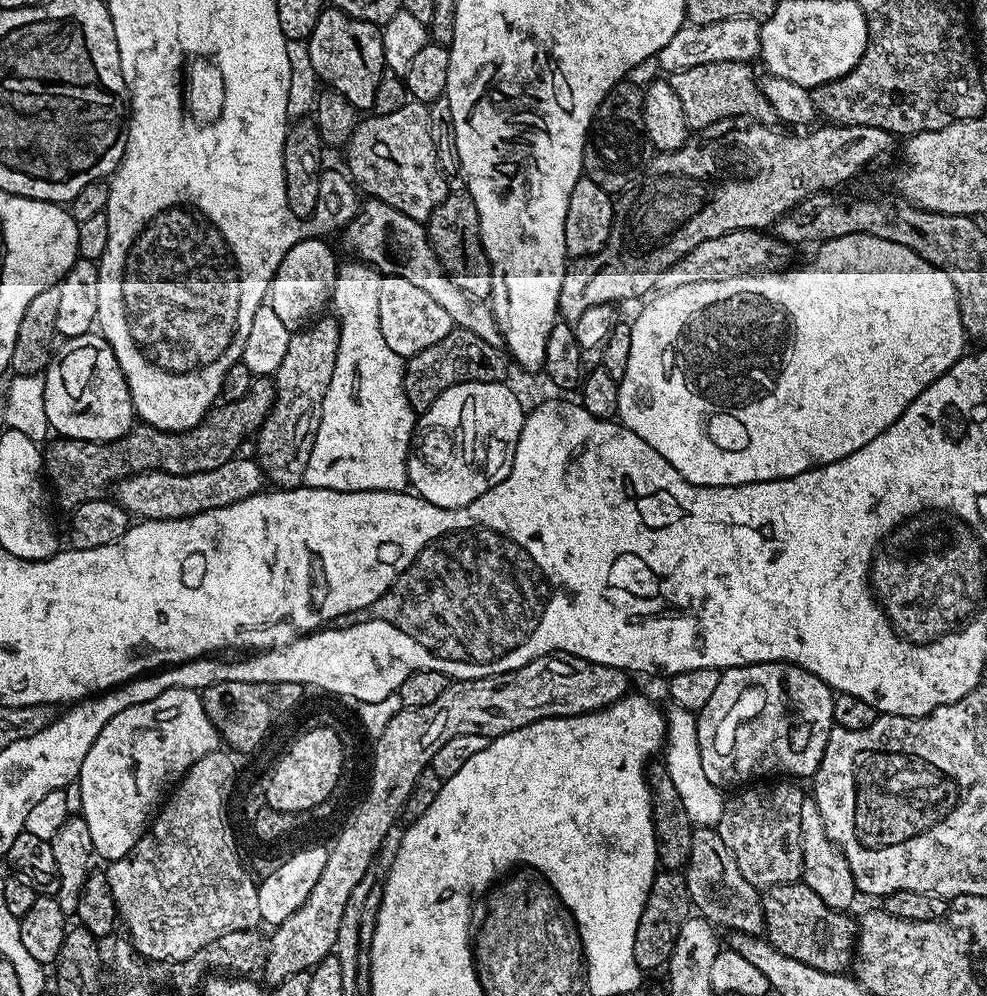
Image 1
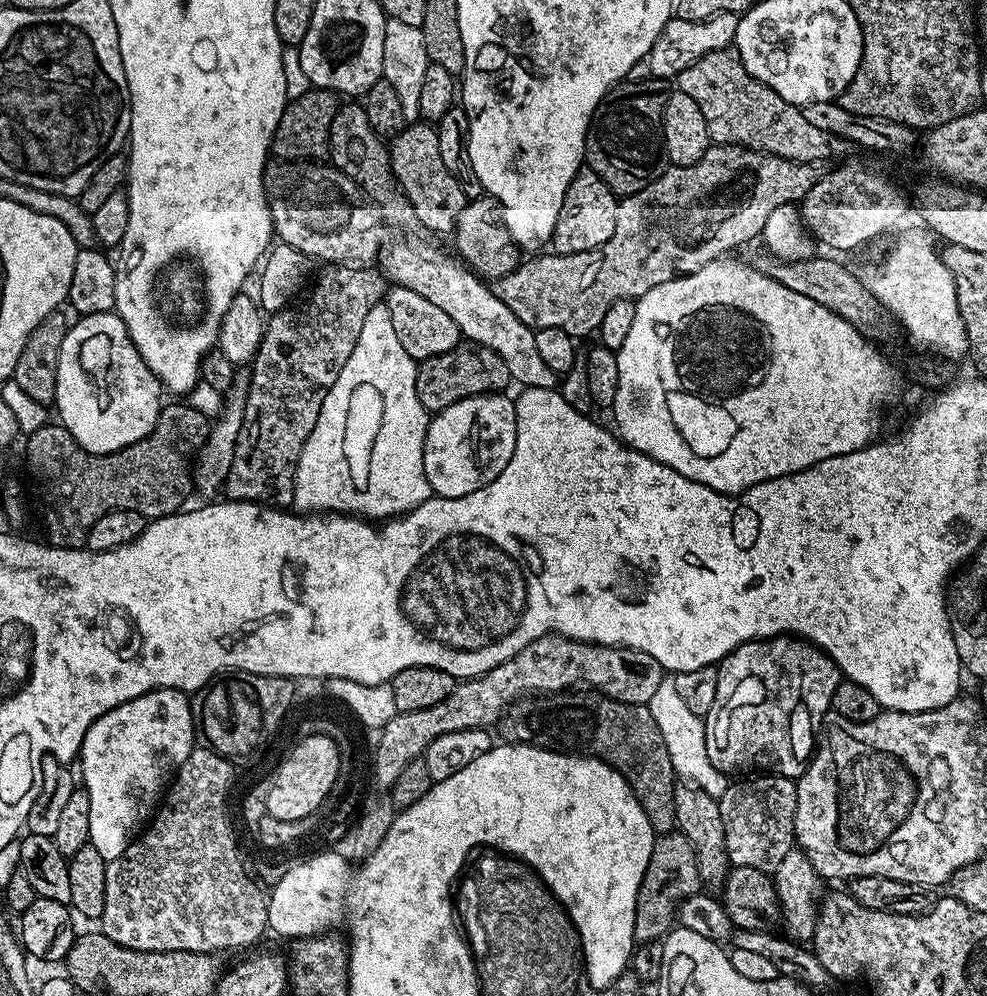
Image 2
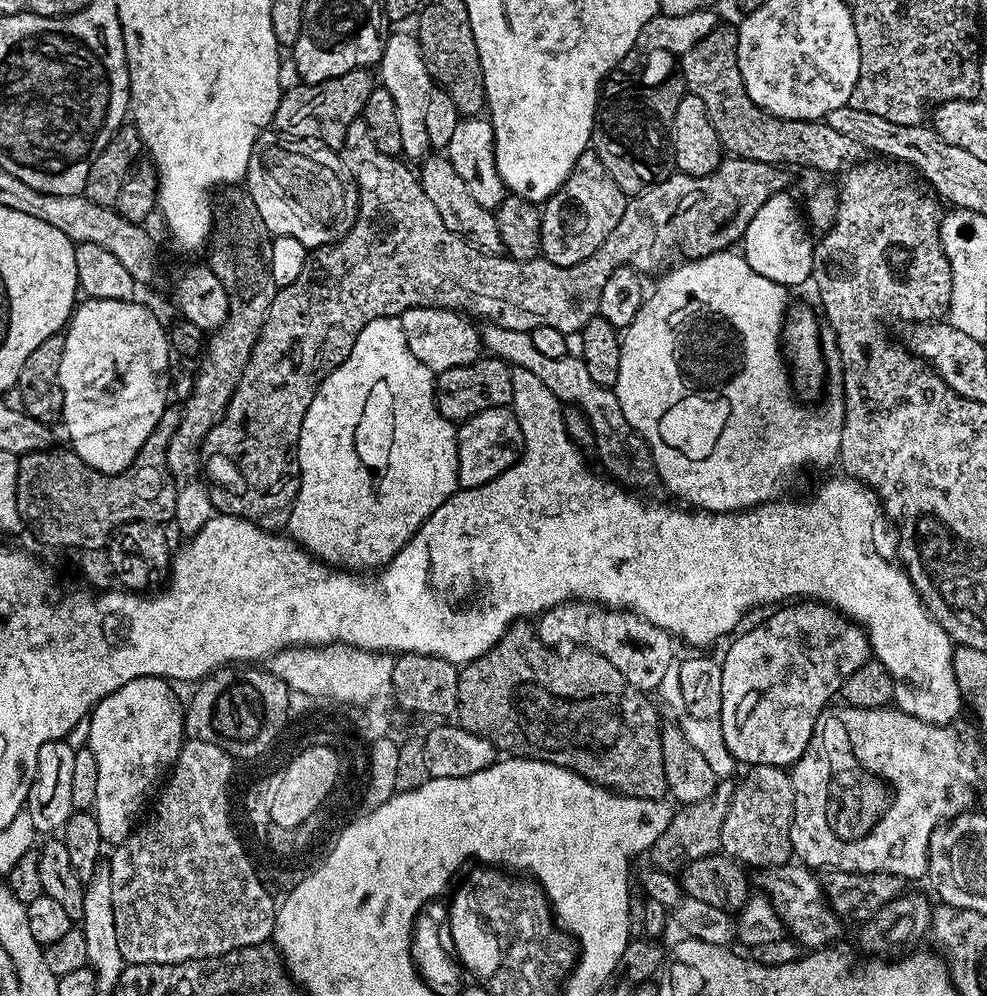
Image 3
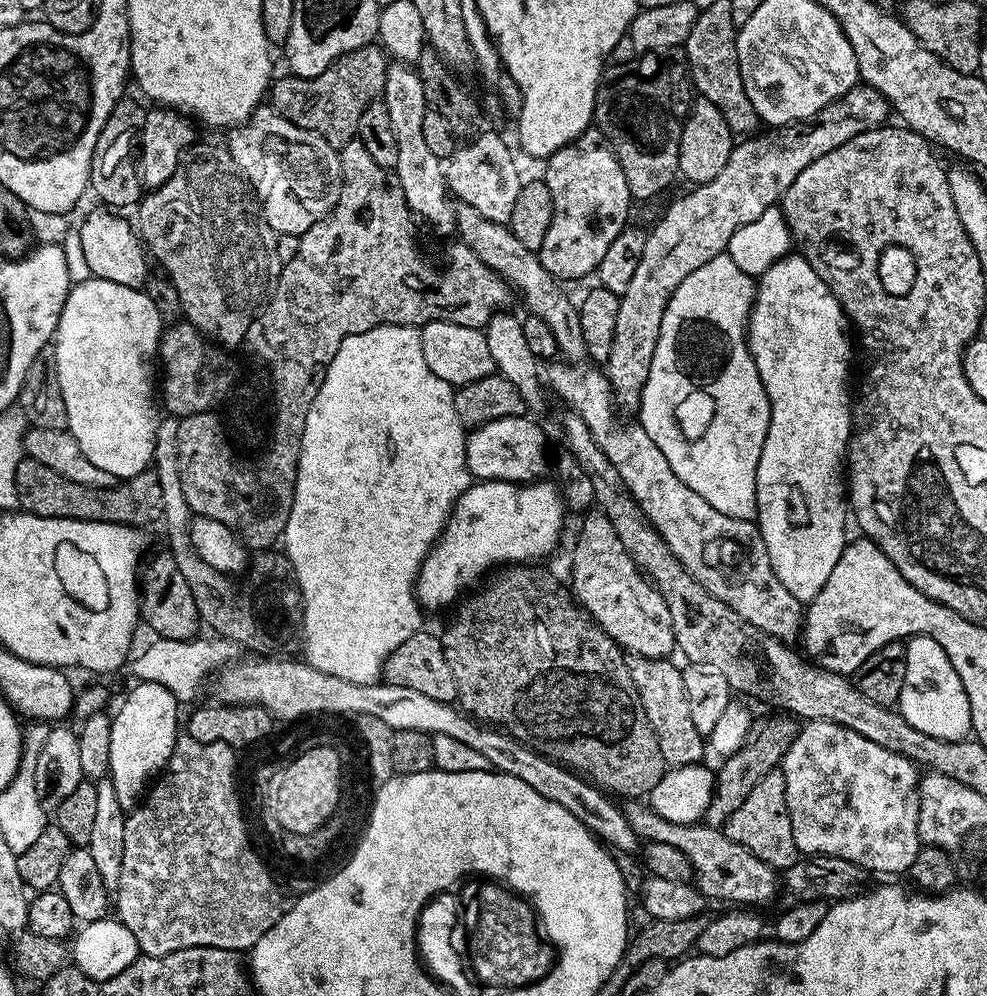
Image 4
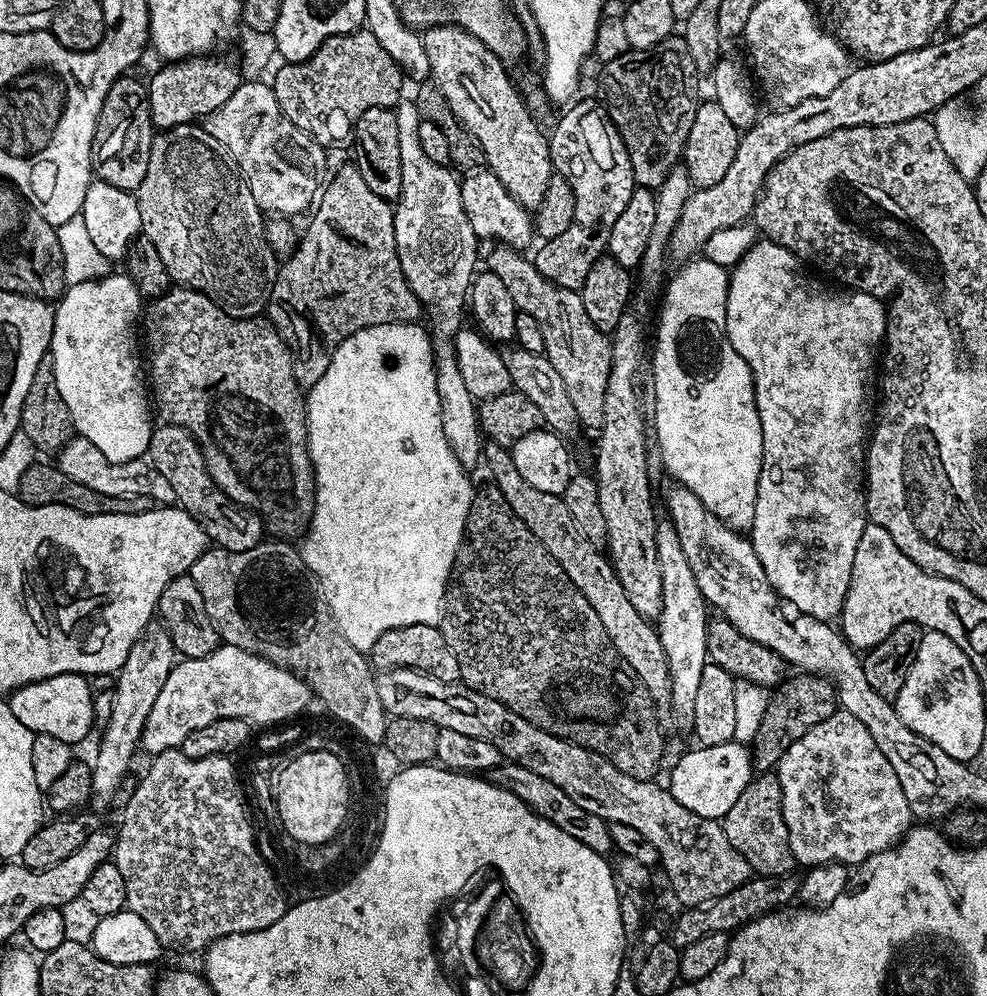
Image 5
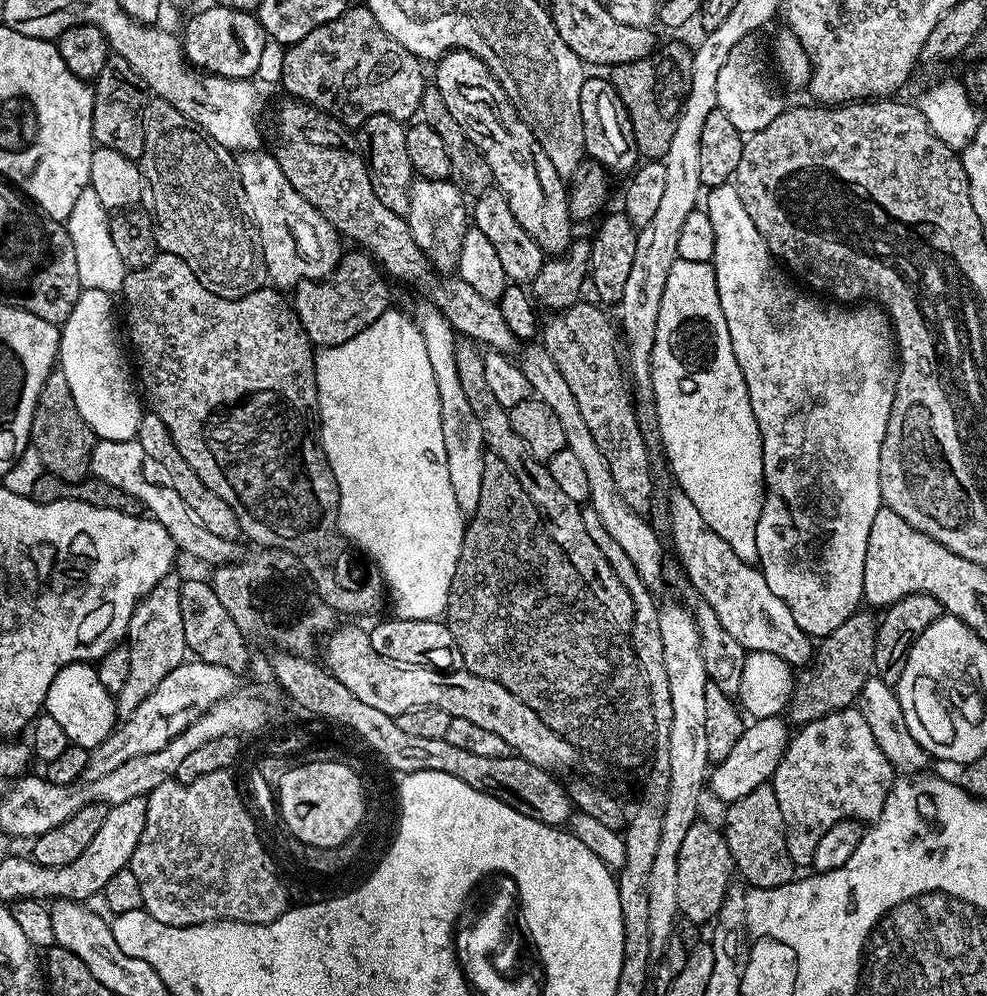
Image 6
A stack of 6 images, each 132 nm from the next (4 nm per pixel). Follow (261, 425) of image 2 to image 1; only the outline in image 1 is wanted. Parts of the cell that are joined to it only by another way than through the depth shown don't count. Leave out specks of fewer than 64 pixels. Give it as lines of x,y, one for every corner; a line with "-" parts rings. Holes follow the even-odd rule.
324,319
292,332
290,346
286,346
286,358
282,358
282,366
278,366
274,377
276,401
254,437
254,459
264,471
267,483
280,490
299,488
304,484
306,462
310,462
310,450
314,450
314,438
322,418
322,402
330,378
334,378
340,326
335,319

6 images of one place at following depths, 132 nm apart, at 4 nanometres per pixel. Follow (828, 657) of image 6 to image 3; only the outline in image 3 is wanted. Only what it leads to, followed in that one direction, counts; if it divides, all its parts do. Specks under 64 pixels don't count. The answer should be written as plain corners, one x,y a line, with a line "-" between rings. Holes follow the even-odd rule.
721,779
712,796
702,802
677,807
670,818
670,826
658,834
650,849
651,863
666,873
675,873
690,860
715,856
721,851
722,822
726,822
726,810
730,806
733,781

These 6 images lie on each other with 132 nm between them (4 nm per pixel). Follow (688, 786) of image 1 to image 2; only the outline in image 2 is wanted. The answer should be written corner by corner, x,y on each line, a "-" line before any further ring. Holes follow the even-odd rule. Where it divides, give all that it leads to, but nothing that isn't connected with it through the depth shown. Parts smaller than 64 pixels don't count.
665,678
647,706
650,714
654,714
654,722
658,722
658,730
662,730
662,742
666,742
666,750
670,750
670,762
677,777
693,788
701,788
706,794
717,798
721,796
728,788
729,777
710,762
710,754
706,754
705,721
698,714
693,714
682,698
678,698
675,679

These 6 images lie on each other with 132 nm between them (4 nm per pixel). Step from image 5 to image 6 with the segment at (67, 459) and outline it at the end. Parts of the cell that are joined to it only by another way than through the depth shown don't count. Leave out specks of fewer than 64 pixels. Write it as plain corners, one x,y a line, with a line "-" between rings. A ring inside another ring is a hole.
97,439
92,448
90,472
95,479
110,482
110,486
118,486
126,490
126,494
134,494
134,498
138,498
138,502
144,504
151,518
157,520
170,532
171,543
177,544
186,555
193,556
204,564
210,564
209,566
226,564
233,559
233,541
218,538
218,534
210,534
210,530
206,530
206,526
198,522
190,506
182,502
178,490
174,490
171,484
167,482
156,484
158,469
154,458
150,458
150,454
146,454
146,450
142,450
142,446
135,439
126,442

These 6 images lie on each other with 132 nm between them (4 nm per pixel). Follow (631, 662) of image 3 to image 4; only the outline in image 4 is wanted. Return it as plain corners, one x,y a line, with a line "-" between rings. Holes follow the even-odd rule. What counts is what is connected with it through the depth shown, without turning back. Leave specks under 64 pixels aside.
592,510
583,517
584,525
572,548
570,591
598,627
624,649
625,653
662,660
677,651
670,610
651,580
636,567
608,513

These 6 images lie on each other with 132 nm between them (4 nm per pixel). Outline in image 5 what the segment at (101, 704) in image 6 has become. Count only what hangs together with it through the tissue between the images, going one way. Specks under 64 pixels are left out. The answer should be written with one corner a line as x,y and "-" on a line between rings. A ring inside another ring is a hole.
71,672
70,674
55,675
54,678
39,680
38,683
27,684
24,688
11,693
7,697
10,710
14,710
15,716
23,722
35,734
50,734
51,737
59,738
67,744
79,745
95,727
93,712
93,689
90,690
89,679
81,676
80,673

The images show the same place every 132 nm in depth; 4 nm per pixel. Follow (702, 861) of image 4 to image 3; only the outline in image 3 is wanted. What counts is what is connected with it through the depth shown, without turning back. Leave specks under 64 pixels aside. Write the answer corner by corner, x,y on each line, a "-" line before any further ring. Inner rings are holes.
789,862
779,864
777,868
763,869
759,876
759,891
767,896
778,918
797,945
804,947
805,944
805,949
815,950
829,947
833,942
839,941
836,939
840,936
842,921
824,897
817,873
813,869
799,862

